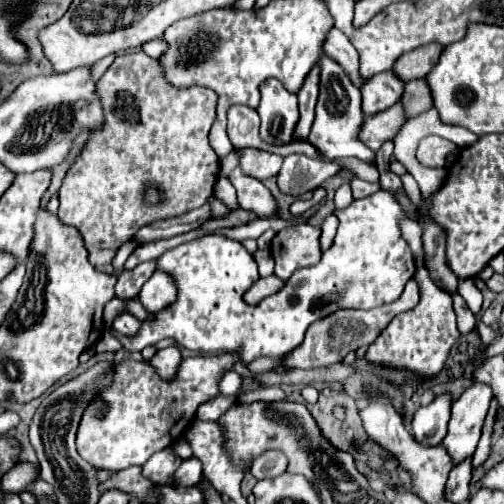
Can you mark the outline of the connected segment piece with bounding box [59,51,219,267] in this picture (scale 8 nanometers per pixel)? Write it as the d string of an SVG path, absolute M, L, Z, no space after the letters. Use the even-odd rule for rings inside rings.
M137 51L115 57L111 67L97 81L97 95L99 101L103 101L103 127L99 131L91 131L59 189L59 219L81 231L89 251L89 261L95 267L111 263L115 251L143 225L159 219L179 217L205 205L207 197L213 193L219 173L219 157L207 139L215 121L215 103L219 97L209 87L195 85L189 89L175 89L163 79L157 59ZM149 183L163 187L163 203L143 203L143 187Z

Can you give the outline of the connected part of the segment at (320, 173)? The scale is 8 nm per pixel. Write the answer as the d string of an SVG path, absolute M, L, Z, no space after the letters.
M293 153L285 157L285 163L277 175L277 185L281 193L299 197L311 189L317 189L323 181L327 181L342 169L345 167L338 161L313 161L301 153Z

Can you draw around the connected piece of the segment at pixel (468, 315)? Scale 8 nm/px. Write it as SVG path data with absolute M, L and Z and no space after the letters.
M453 295L453 305L455 305L455 313L457 313L457 327L461 335L467 335L473 327L475 327L475 315L469 311L467 303L463 301L461 295Z

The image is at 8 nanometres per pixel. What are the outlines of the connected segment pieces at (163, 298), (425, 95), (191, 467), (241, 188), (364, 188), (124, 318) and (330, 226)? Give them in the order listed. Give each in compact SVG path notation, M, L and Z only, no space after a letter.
M155 271L149 281L141 287L139 295L137 295L137 301L149 311L149 313L155 313L163 307L167 307L169 303L175 301L175 283L169 275L161 273L161 271Z
M419 79L419 81L405 83L401 103L403 103L403 111L407 111L407 119L431 109L433 101L431 101L431 93L429 93L425 81Z
M189 457L189 459L183 459L181 465L177 467L173 475L173 483L181 487L191 487L191 485L197 485L201 477L203 477L203 465L199 463L199 459Z
M233 169L229 175L229 181L237 189L239 207L253 211L257 217L279 217L279 205L277 199L271 195L271 191L255 177L249 177L241 173L241 169Z
M353 177L353 179L351 179L351 189L353 189L353 197L359 199L359 197L365 197L365 195L375 193L375 191L379 189L379 185L373 185L373 183L367 183L367 181L363 181L363 179Z
M127 311L119 313L119 317L115 317L115 329L117 329L117 331L133 333L135 329L139 329L137 325L139 325L139 319L135 319L135 317L133 317L131 313L127 313Z
M329 215L321 227L321 249L329 249L333 239L335 239L335 231L337 231L337 217Z

